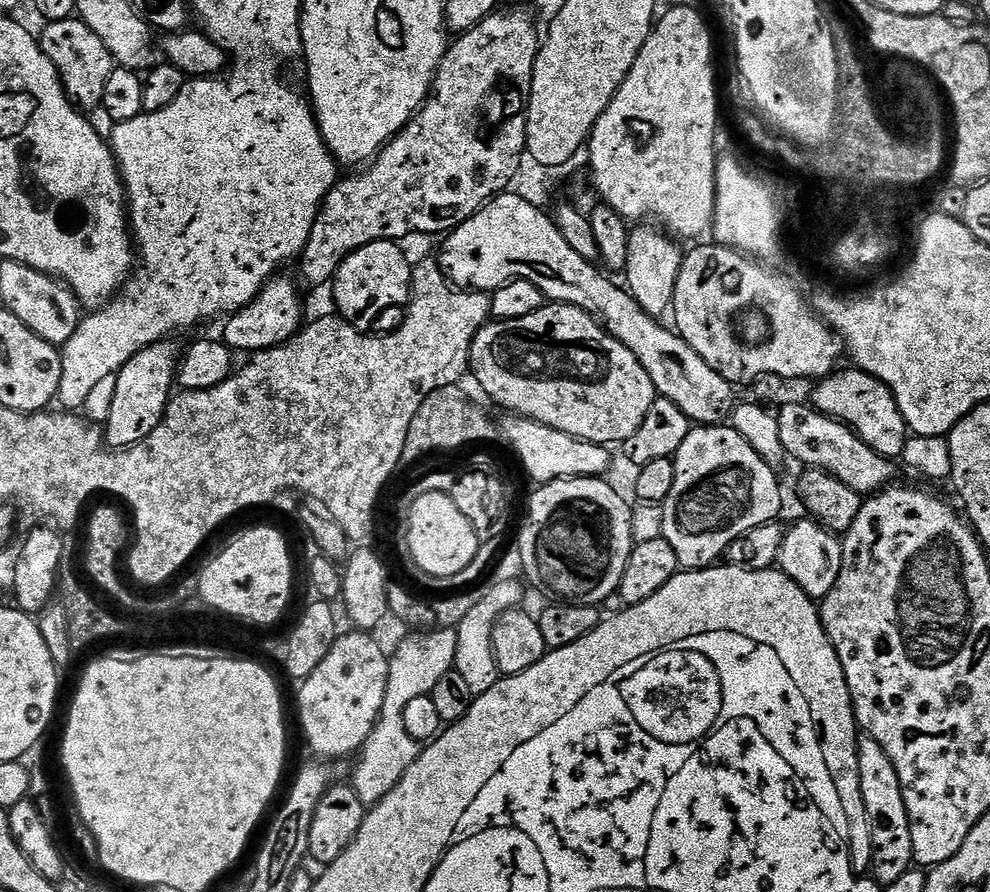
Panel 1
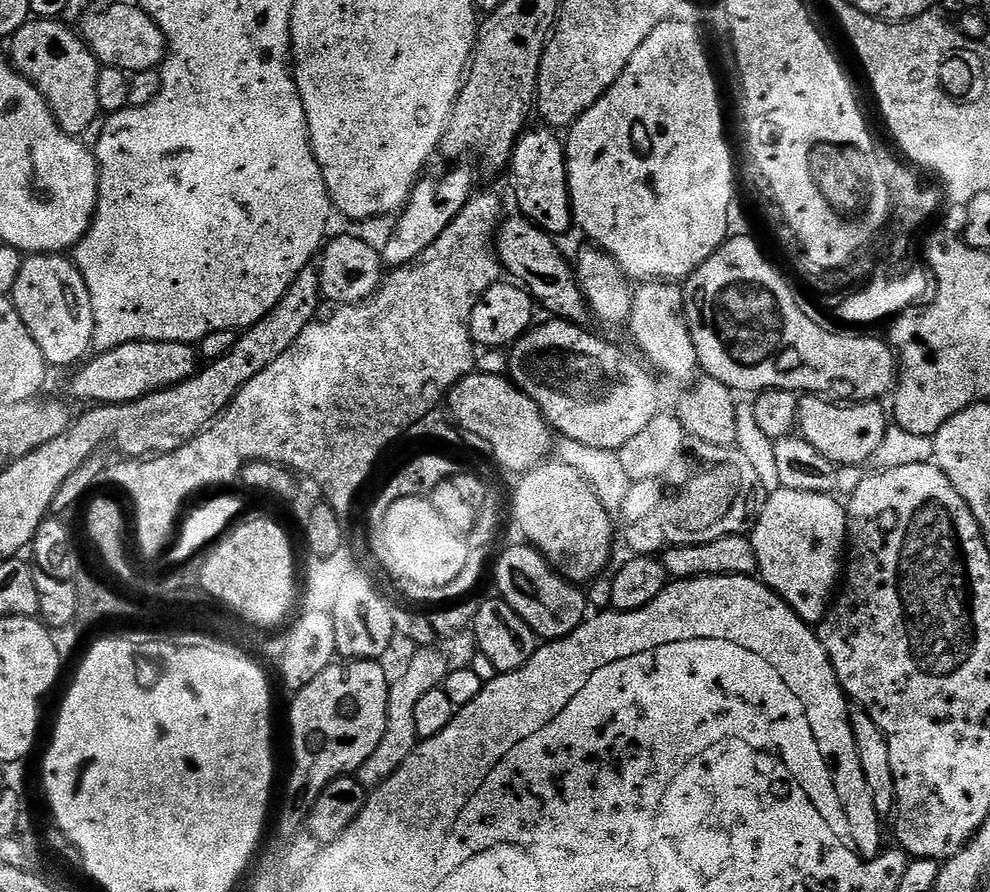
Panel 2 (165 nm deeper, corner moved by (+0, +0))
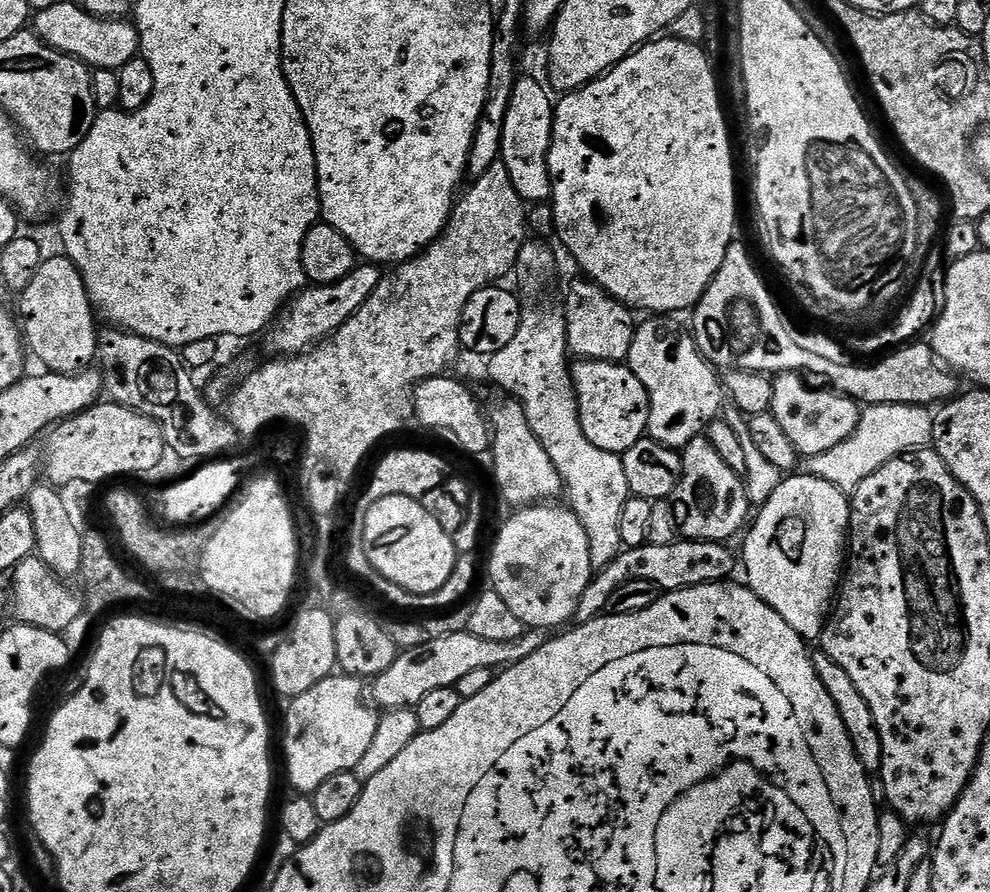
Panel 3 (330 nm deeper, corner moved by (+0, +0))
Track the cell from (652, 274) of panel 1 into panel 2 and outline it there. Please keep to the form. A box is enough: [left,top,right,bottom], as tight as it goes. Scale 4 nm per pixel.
[626,282,701,381]

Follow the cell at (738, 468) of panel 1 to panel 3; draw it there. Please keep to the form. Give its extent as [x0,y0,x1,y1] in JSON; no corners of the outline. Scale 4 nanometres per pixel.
[670,435,750,541]

